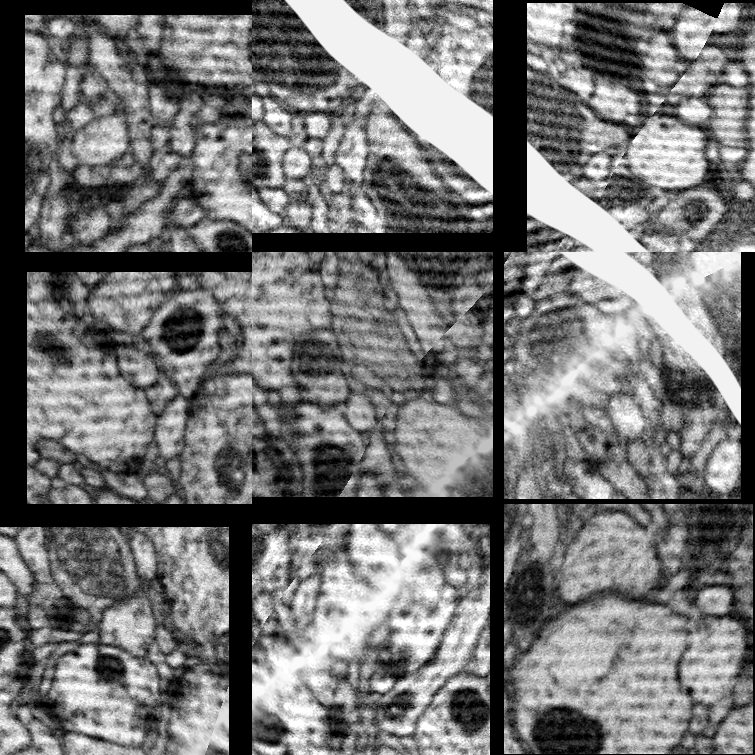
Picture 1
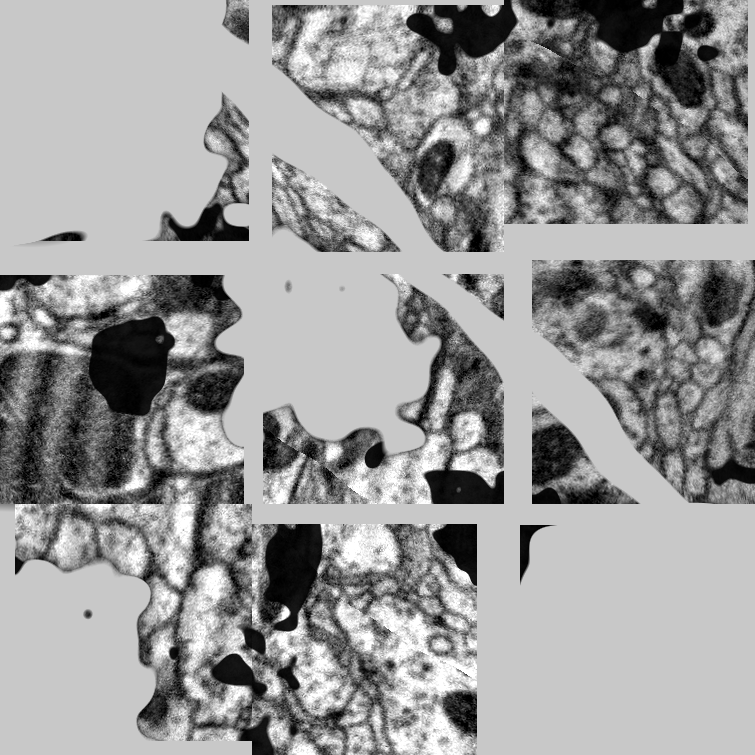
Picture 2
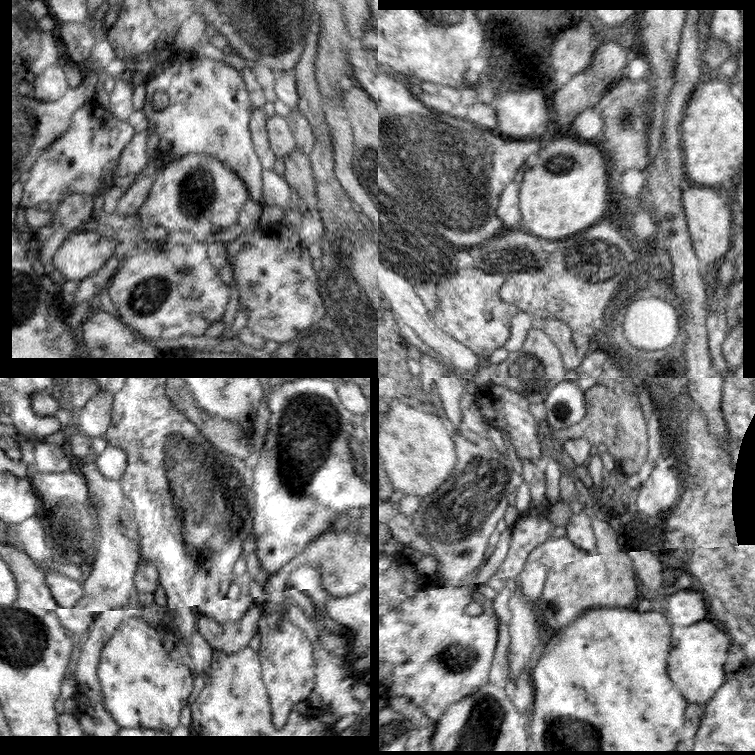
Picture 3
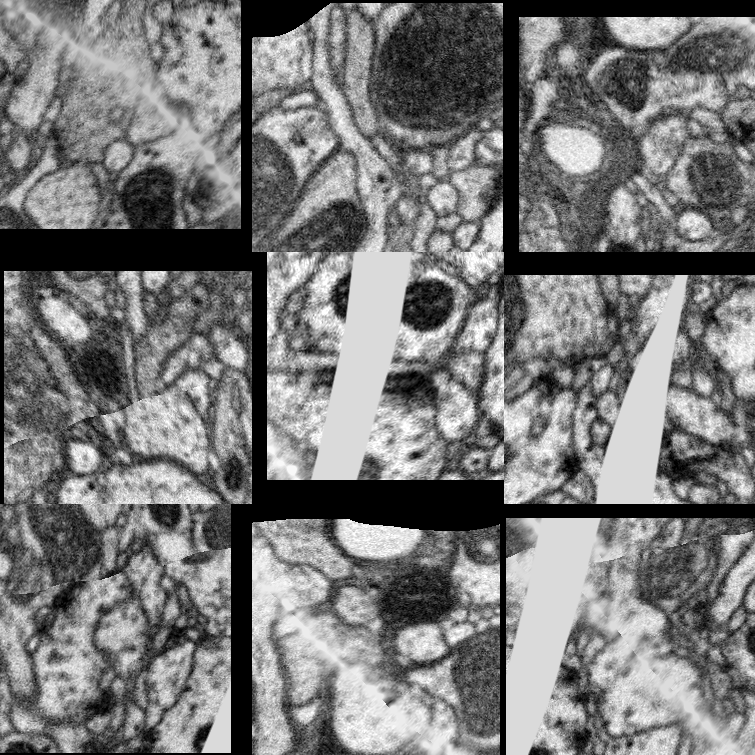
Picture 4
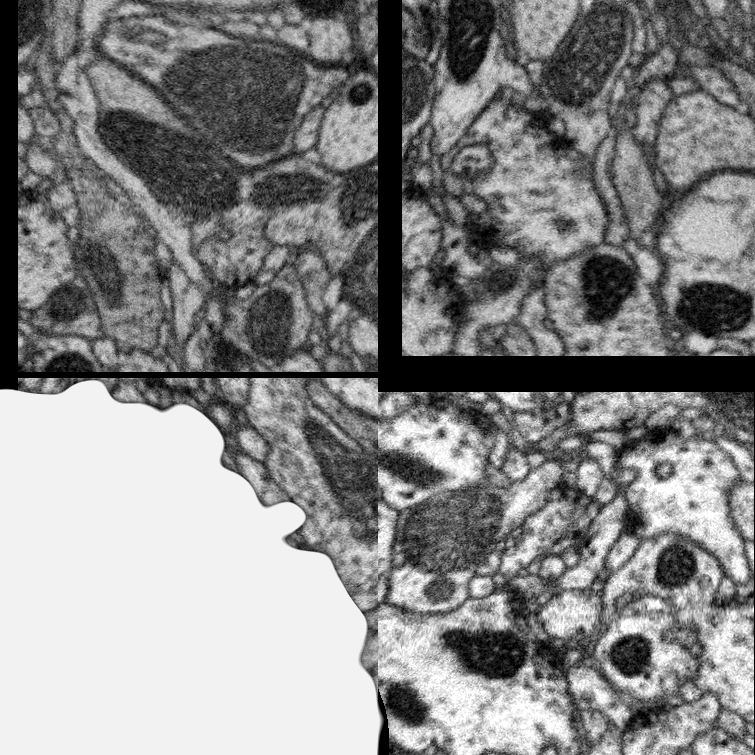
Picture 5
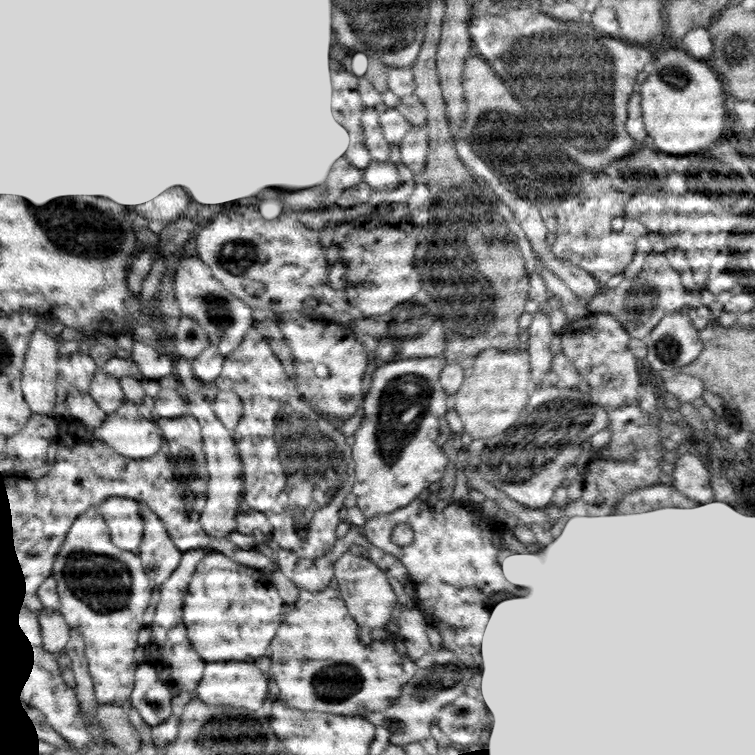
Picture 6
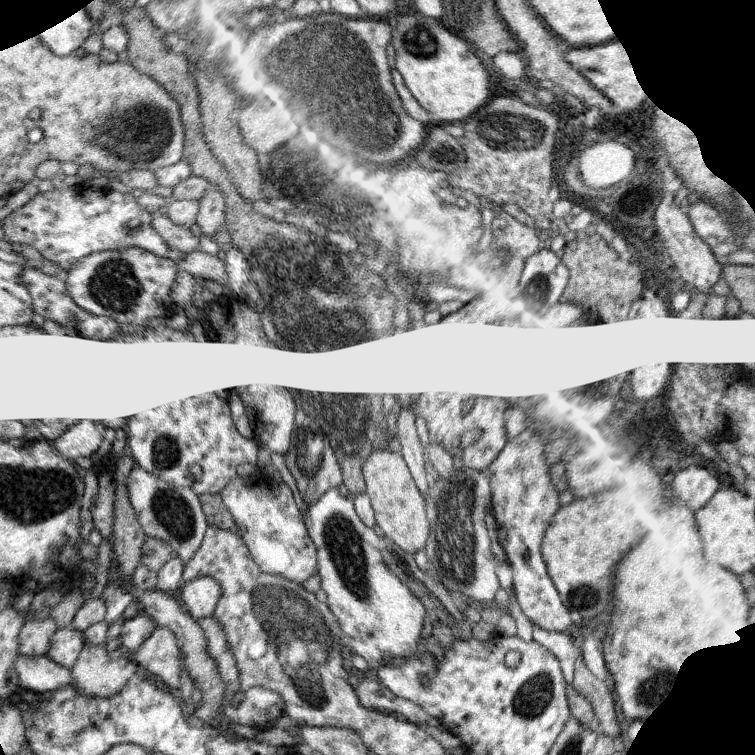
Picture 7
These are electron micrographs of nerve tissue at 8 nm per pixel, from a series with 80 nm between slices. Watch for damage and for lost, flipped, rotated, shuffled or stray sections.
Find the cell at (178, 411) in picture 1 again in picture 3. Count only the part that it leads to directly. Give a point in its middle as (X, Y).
(95, 418)

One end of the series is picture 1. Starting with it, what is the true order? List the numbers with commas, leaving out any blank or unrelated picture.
1, 4, 5, 3, 6, 7, 2

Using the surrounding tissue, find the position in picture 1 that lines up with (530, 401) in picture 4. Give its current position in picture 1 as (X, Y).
(246, 126)

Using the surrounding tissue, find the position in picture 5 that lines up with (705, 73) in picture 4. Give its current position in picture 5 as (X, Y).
(287, 208)

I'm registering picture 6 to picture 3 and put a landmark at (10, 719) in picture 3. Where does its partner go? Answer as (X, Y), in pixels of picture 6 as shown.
(92, 663)

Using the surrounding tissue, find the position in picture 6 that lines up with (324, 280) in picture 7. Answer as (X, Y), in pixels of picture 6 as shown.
(486, 240)

